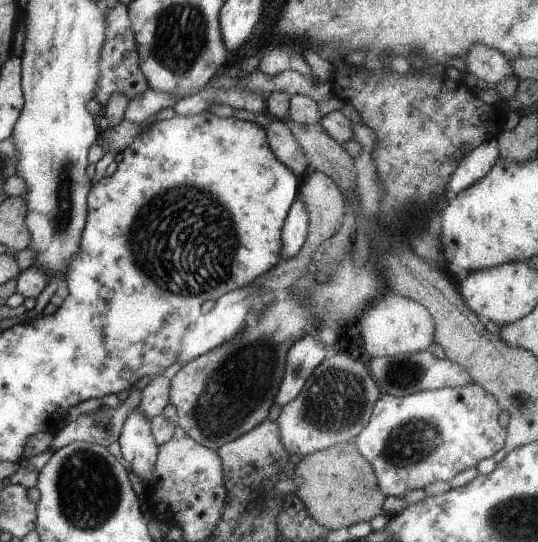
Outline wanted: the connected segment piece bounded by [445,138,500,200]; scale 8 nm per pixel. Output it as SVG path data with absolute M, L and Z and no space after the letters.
M496 138L484 141L473 148L462 158L450 175L445 188L448 200L483 177L498 158L500 158L500 153Z

